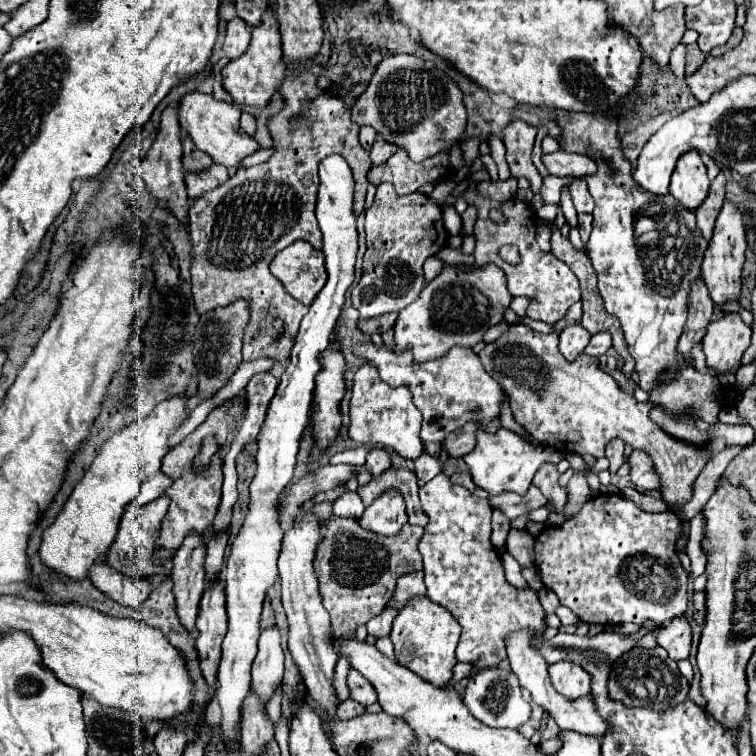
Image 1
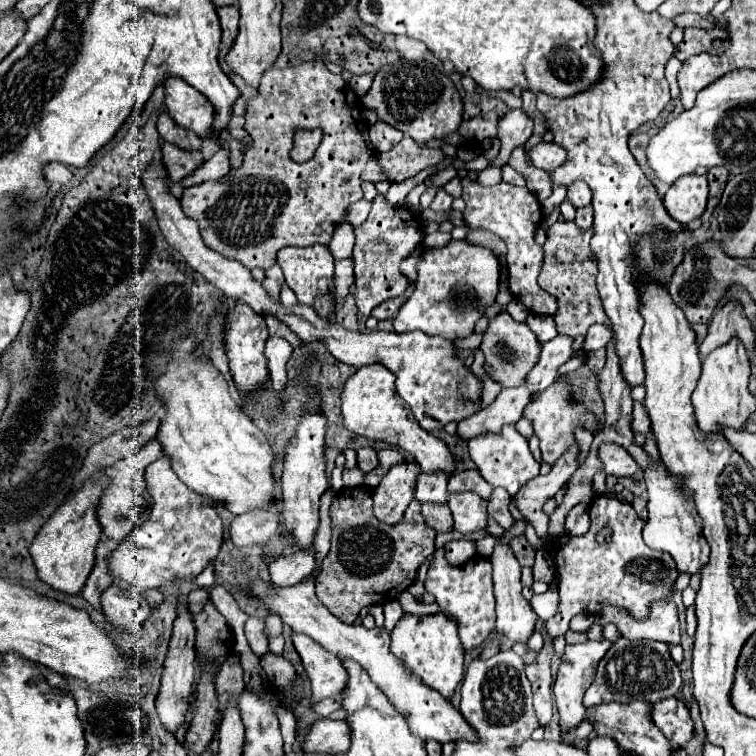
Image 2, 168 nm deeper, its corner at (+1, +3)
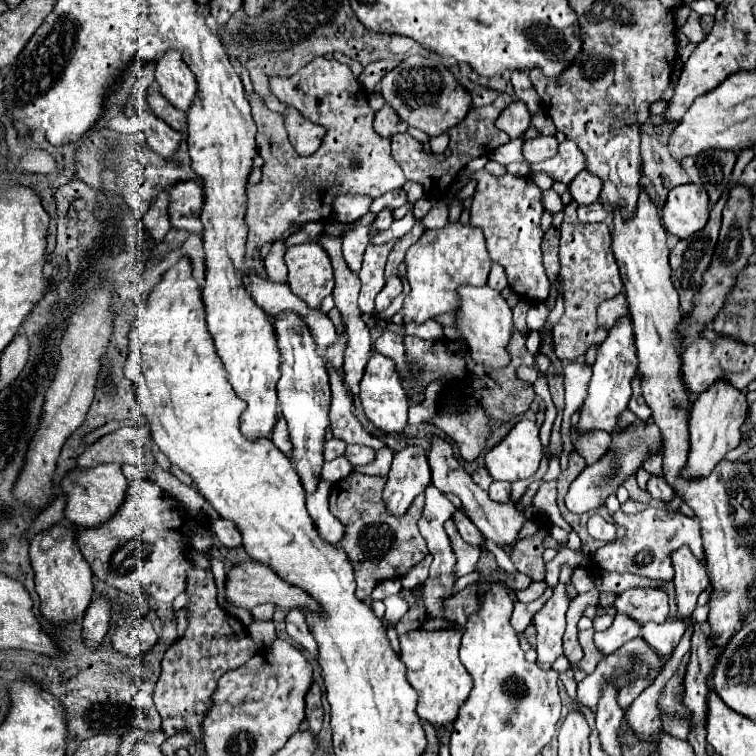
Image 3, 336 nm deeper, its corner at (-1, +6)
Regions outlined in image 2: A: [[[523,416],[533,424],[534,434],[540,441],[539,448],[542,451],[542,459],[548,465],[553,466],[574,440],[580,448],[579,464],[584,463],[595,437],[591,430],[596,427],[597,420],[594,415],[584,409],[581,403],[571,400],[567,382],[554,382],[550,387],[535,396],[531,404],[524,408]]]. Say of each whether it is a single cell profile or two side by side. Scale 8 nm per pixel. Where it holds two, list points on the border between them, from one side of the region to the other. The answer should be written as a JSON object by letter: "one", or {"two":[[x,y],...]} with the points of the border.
{"A":{"two":[[590,430],[585,427],[577,427],[573,431],[575,439]]}}

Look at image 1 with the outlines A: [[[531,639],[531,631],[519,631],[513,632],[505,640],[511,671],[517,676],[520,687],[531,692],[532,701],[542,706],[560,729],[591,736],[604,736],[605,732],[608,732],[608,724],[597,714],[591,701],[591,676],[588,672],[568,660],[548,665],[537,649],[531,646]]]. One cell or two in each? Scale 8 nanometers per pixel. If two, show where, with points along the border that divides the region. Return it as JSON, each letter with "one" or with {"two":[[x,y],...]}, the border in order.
{"A":{"two":[[548,665],[547,671],[550,681],[560,694],[571,699],[581,695],[589,695]]}}

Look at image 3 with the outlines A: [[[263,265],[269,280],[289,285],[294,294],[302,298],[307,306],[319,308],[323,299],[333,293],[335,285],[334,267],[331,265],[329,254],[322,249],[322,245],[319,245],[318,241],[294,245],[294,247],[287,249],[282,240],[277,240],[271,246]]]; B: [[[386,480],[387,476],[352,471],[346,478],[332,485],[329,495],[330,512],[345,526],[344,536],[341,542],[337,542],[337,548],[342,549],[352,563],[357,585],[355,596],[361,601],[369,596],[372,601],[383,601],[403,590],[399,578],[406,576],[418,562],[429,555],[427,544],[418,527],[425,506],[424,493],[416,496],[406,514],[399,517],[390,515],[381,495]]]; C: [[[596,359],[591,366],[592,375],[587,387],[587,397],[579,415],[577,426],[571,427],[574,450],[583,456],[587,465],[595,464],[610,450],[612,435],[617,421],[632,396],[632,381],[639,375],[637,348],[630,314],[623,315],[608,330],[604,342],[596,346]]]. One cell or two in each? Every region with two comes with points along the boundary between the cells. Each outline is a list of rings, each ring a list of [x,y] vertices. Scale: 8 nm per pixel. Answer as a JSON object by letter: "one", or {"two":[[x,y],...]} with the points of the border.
{"A":{"two":[[287,249],[283,255],[283,262],[287,269],[287,283]]},"B":{"two":[[398,579],[383,581],[371,592],[370,596]]},"C":{"two":[[576,426],[575,428],[580,434],[585,434],[593,429],[601,429],[610,433]]}}

